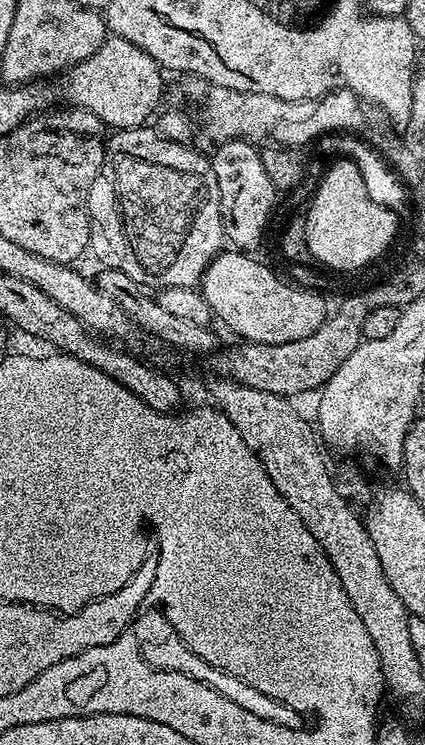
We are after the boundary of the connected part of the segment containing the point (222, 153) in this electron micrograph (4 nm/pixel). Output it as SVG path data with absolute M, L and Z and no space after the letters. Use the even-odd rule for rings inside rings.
M226 140L217 148L220 149L211 153L210 159L218 178L220 213L227 243L240 250L256 250L252 248L259 246L278 199L276 187L270 182L270 174L262 164L261 149L257 145L248 140Z

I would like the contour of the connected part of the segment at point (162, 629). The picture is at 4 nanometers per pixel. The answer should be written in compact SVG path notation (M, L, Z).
M145 607L134 621L134 635L140 647L140 653L147 664L167 672L186 674L186 678L194 678L198 682L218 690L218 694L222 694L222 698L230 698L230 702L234 702L234 706L242 706L242 710L250 710L250 714L254 714L258 718L287 728L301 727L302 716L295 708L258 690L254 684L246 682L242 676L236 676L233 672L214 666L210 662L206 662L206 658L194 654L194 650L190 650L190 646L186 646L186 642L178 634L178 630L174 630L174 626L170 626L163 611L153 608Z

